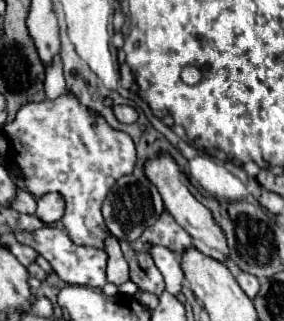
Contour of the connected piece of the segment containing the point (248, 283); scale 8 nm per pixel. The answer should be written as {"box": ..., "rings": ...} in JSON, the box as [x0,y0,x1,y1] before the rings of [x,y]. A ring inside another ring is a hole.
{"box":[236,273,260,299],"rings":[[[236,273],[236,281],[238,281],[238,285],[244,289],[244,293],[246,293],[250,299],[254,299],[254,297],[258,295],[260,283],[258,283],[256,277],[252,277],[252,275],[248,275],[248,273]]]}

